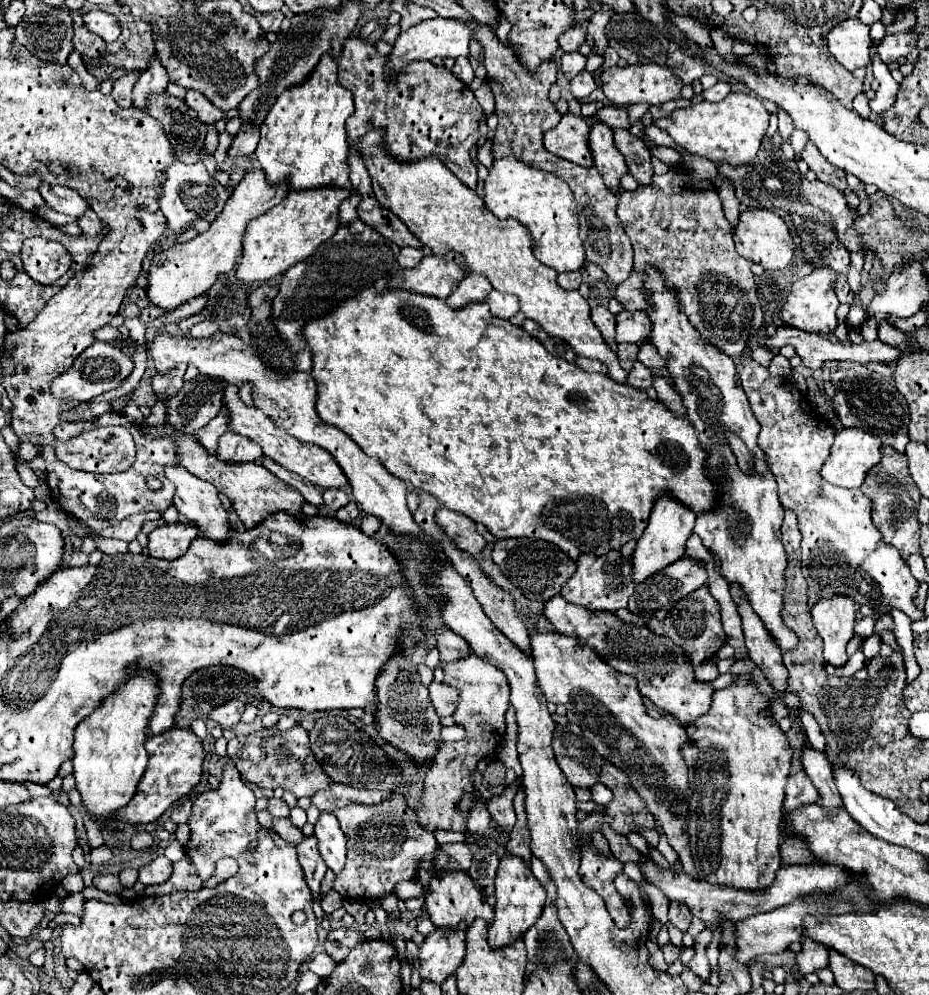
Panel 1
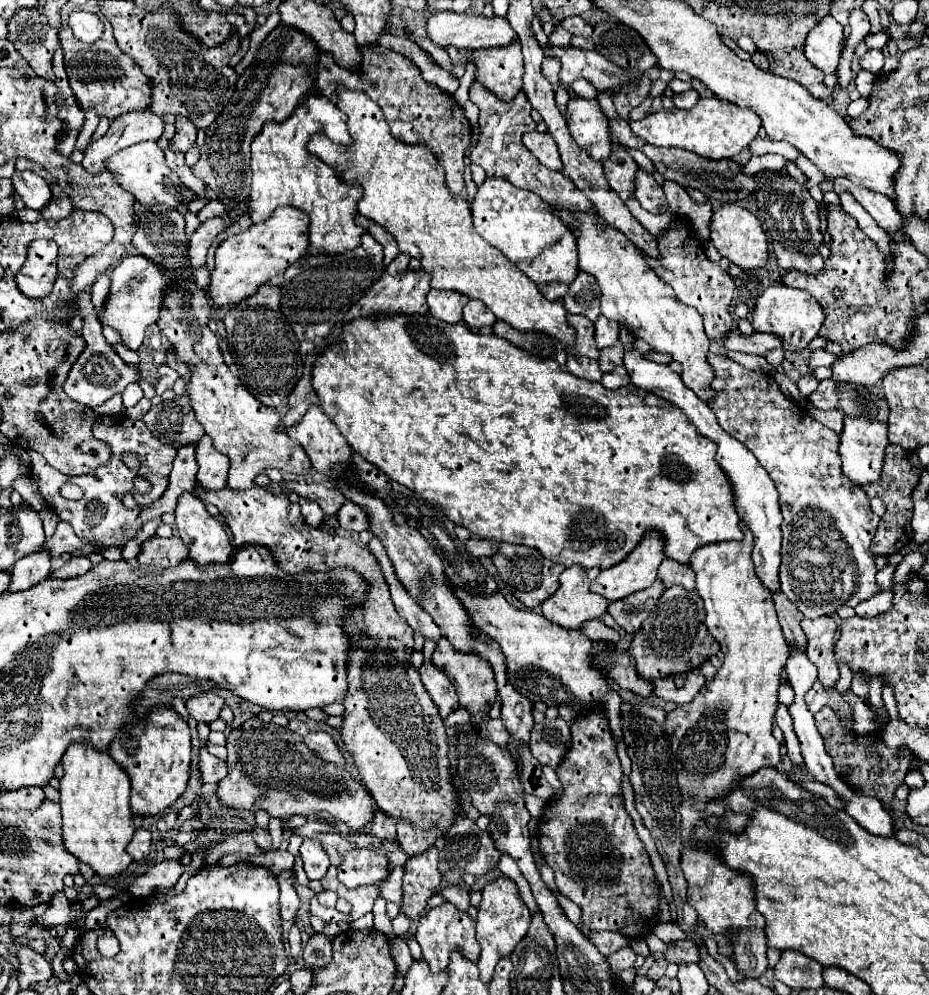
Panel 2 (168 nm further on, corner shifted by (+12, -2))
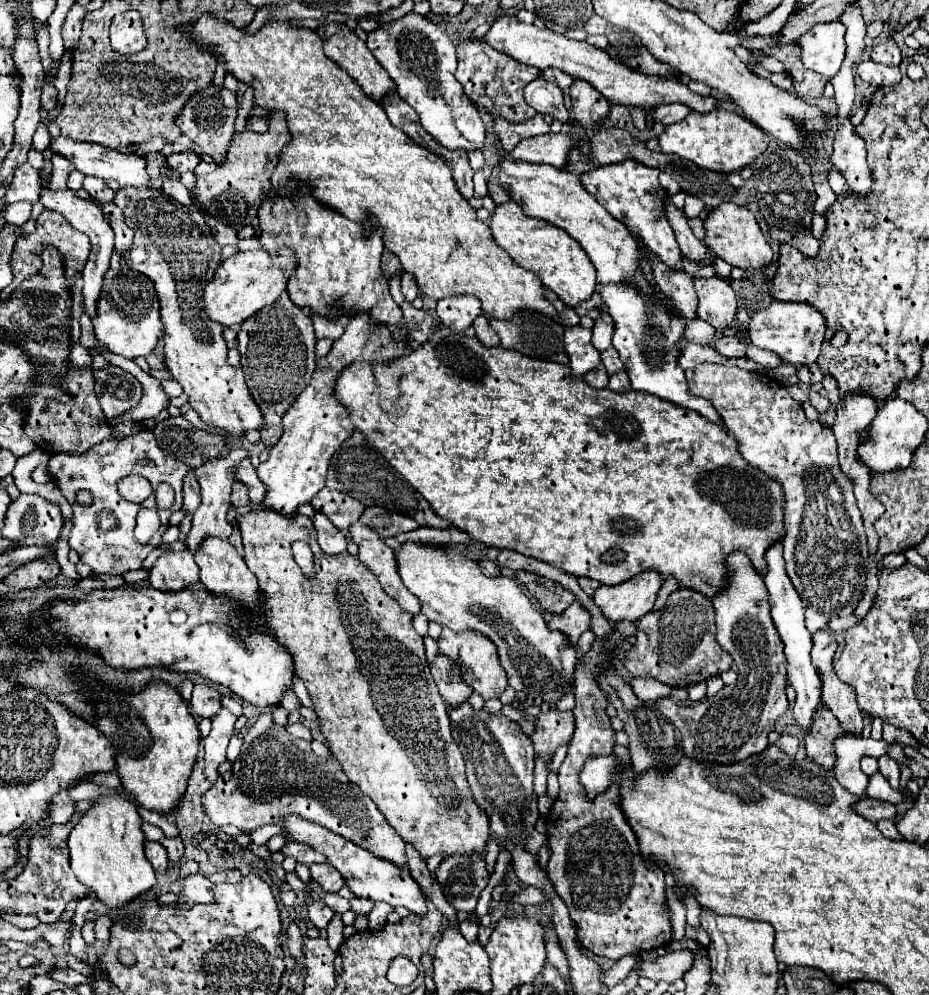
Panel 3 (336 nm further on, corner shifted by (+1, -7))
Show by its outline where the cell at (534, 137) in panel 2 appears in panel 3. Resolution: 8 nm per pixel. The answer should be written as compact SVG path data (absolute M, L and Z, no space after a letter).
M549 132L521 140L519 146L511 152L511 156L523 162L537 162L565 168L569 164L569 150L571 150L571 138L567 132L559 134Z

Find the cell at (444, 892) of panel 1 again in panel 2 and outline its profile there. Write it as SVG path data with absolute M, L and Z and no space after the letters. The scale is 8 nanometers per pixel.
M448 901L440 907L434 907L420 919L416 929L416 941L422 947L422 955L430 967L430 973L446 971L452 951L460 951L472 963L478 963L478 957L480 957L480 945L476 941L476 923L468 917L468 913L456 909Z

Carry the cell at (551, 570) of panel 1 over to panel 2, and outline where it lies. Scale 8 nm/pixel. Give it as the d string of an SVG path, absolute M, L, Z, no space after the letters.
M502 543L500 551L492 557L492 561L494 561L500 577L516 589L516 597L530 609L538 607L540 603L544 603L548 597L552 597L556 593L556 589L560 587L558 577L566 569L564 565L556 565L556 563L548 561L536 549L526 547L526 545L504 545Z

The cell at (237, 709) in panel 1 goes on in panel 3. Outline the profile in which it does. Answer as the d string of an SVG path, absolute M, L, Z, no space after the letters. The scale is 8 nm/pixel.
M195 684L191 696L191 712L201 718L213 718L221 710L221 694L209 684Z

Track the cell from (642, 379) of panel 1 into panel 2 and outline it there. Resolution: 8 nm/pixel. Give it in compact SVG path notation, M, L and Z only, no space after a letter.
M616 367L612 369L610 373L604 373L602 375L602 381L600 381L606 389L618 389L618 387L626 387L630 383L630 377L626 373L624 367Z

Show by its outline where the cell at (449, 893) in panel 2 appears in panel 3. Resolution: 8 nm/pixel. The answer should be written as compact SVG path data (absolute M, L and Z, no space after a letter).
M471 914L467 920L463 920L463 922L459 924L459 930L461 930L461 934L463 934L467 940L475 940L475 938L477 938L477 926L479 926L479 920Z

